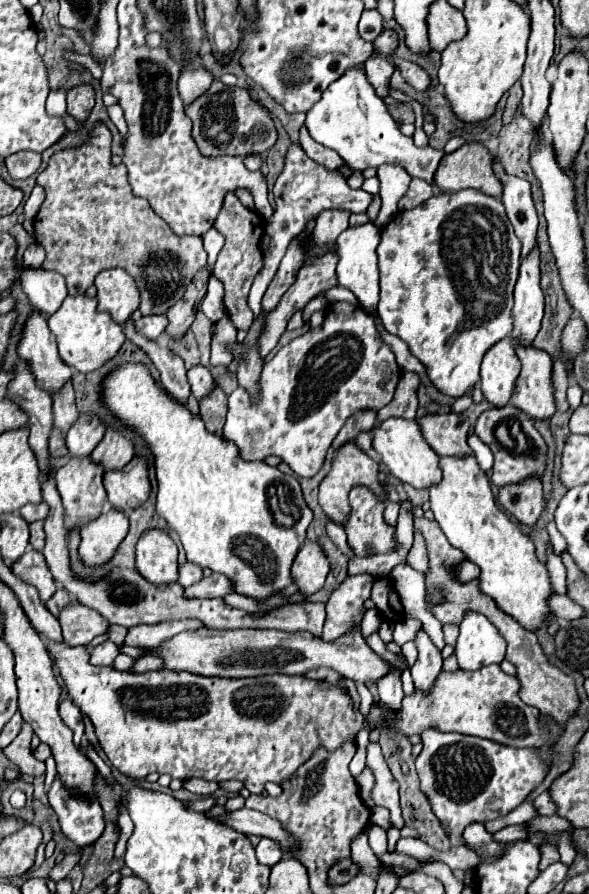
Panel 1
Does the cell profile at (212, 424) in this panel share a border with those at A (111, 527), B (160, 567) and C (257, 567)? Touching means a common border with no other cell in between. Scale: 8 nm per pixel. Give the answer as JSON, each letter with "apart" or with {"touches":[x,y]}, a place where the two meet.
{"A":"apart","B":"apart","C":{"touches":[205,426]}}

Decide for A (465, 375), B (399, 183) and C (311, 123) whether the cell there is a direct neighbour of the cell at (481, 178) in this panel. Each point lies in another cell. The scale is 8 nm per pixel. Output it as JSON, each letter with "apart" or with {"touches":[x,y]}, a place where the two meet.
{"A":{"touches":[470,188]},"B":"apart","C":{"touches":[436,169]}}

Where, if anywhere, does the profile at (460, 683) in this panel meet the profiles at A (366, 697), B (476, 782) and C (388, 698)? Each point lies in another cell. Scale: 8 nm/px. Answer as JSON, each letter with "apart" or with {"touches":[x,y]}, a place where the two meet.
{"A":{"touches":[369,710]},"B":{"touches":[477,737]},"C":{"touches":[386,710]}}

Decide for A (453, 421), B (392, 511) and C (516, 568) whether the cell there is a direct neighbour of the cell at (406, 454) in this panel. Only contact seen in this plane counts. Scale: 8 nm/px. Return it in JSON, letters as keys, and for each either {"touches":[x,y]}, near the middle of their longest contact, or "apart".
{"A":{"touches":[427,441]},"B":"apart","C":{"touches":[441,476]}}

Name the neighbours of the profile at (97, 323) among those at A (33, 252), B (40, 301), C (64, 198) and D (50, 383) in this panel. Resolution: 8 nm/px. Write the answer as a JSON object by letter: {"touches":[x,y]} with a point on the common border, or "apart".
{"A":"apart","B":{"touches":[58,309]},"C":{"touches":[76,293]},"D":{"touches":[56,346]}}

